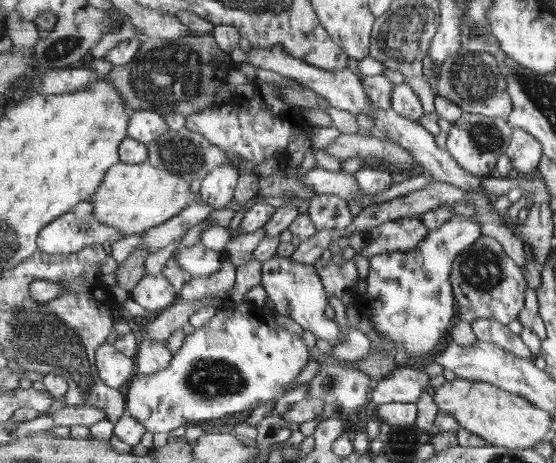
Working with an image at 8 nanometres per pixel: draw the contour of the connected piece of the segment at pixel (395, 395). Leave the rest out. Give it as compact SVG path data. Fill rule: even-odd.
M411 365L395 369L391 376L379 381L373 388L372 401L379 404L389 402L416 403L423 390L430 389L430 376L421 366Z

